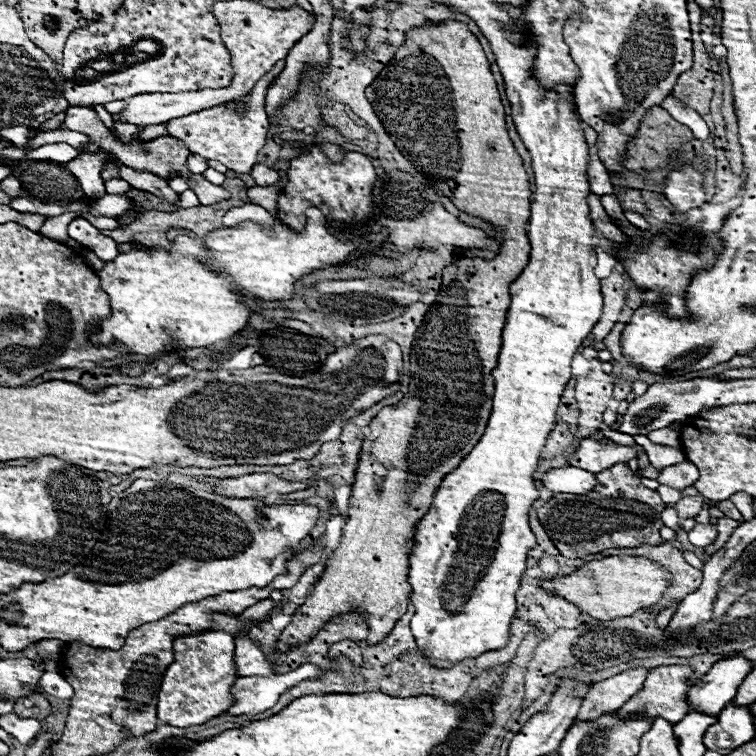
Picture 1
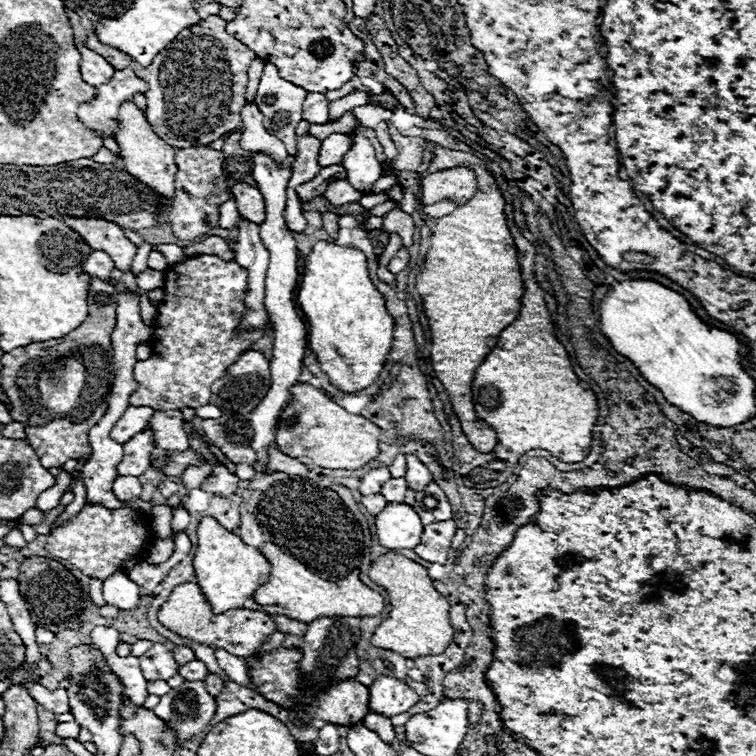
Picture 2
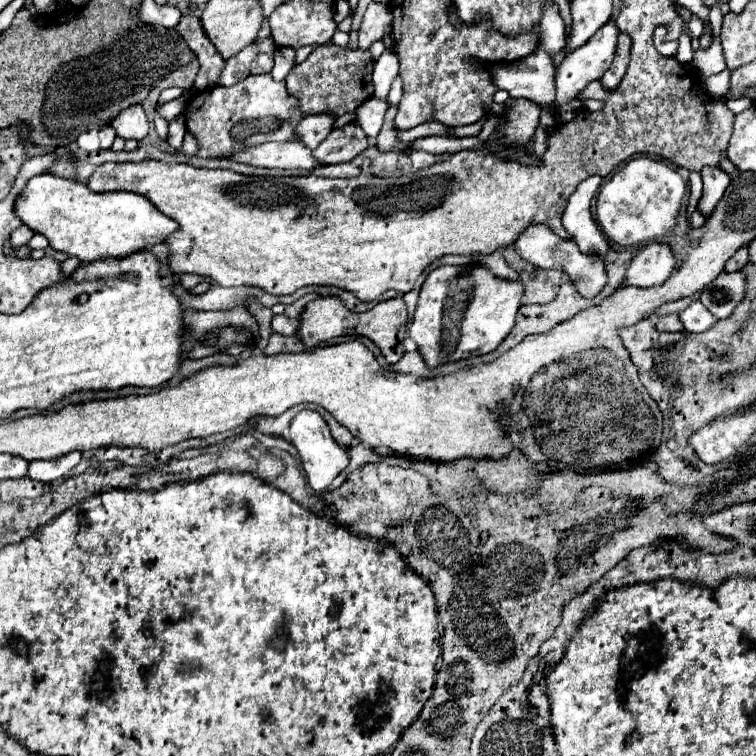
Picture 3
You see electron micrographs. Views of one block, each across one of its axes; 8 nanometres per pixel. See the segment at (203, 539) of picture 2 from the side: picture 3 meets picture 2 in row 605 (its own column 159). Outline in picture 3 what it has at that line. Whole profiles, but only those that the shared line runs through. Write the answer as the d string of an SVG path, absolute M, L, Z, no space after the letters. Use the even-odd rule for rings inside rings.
M54 174L28 180L26 188L18 194L16 214L30 230L44 234L54 250L74 256L82 264L142 252L144 248L166 242L166 238L178 230L178 224L160 214L146 196L132 192L98 194L78 180L66 180Z

